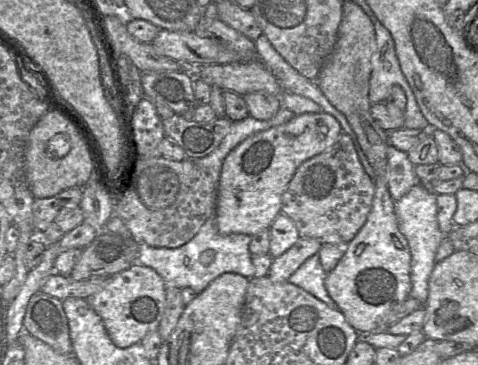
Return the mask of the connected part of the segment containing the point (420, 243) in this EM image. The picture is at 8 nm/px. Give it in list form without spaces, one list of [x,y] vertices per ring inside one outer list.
[[[419,183],[394,204],[399,230],[407,239],[410,248],[411,291],[409,297],[423,305],[428,298],[430,275],[436,265],[435,255],[445,236],[438,225],[436,200],[437,194]]]

